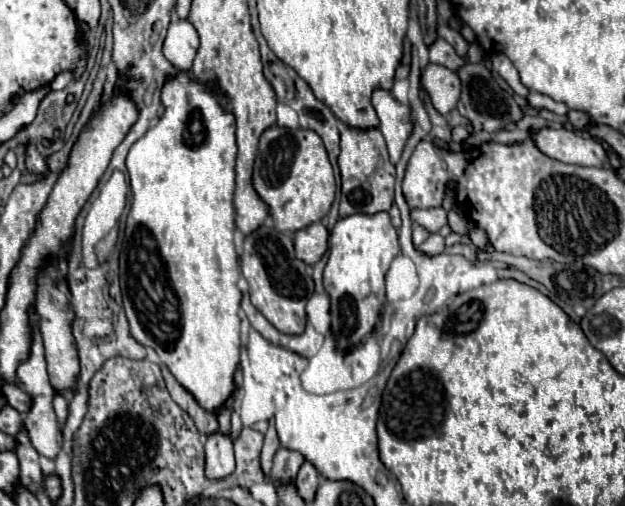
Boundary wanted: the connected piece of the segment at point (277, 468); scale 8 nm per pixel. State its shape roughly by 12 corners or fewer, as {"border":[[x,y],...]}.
{"border":[[278,449],[270,469],[270,481],[288,485],[294,481],[304,457]]}

